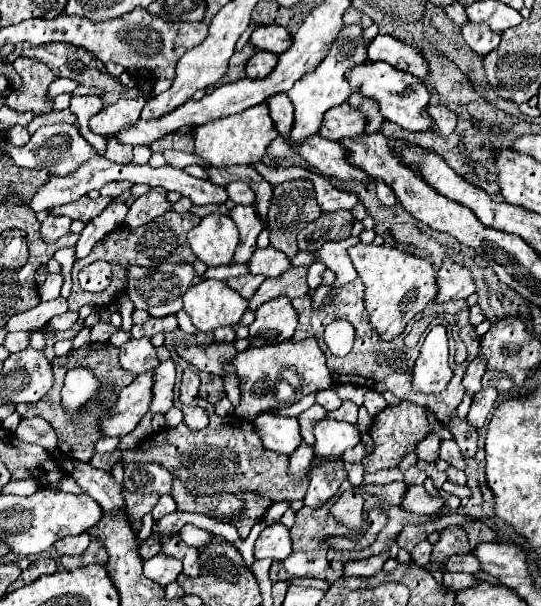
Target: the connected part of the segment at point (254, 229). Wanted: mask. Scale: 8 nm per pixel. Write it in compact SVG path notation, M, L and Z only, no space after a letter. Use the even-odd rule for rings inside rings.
M235 206L231 210L231 218L239 228L241 234L241 242L235 250L235 260L233 262L249 262L249 258L253 256L255 248L257 248L257 236L263 230L263 220L261 216L255 212L253 206Z

